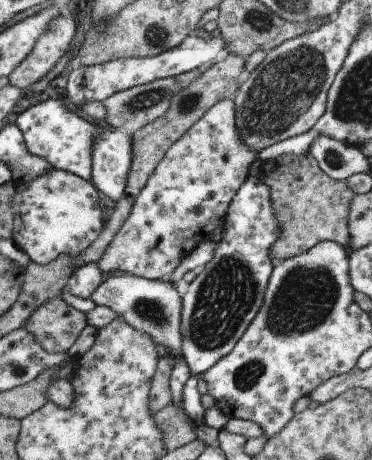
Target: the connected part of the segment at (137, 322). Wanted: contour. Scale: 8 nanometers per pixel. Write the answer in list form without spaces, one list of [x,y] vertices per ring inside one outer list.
[[[124,273],[102,281],[90,299],[94,305],[108,307],[116,312],[118,317],[126,324],[130,324],[134,330],[148,334],[162,353],[168,353],[168,356],[172,358],[172,372],[169,378],[170,392],[172,392],[170,403],[186,414],[186,410],[182,406],[182,390],[192,374],[190,374],[190,368],[182,356],[181,298],[176,290],[176,284],[170,284],[170,280],[167,279],[148,280]]]

